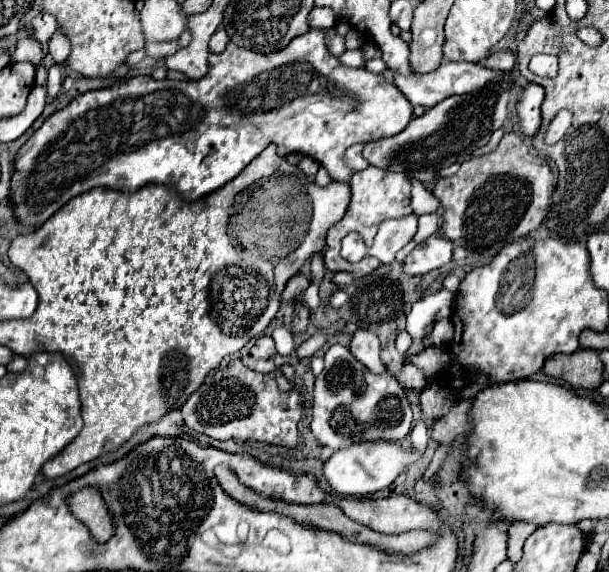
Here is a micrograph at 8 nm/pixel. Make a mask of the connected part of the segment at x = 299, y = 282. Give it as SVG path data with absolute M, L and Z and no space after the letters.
M297 274L297 276L293 276L293 278L287 282L281 298L283 298L285 302L293 302L293 300L297 298L297 294L303 292L307 286L309 286L309 280L307 280L303 274Z

